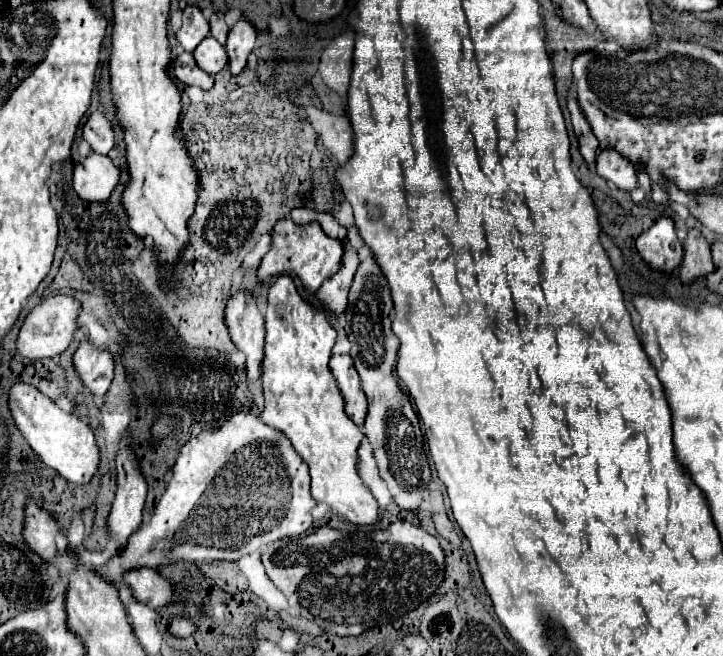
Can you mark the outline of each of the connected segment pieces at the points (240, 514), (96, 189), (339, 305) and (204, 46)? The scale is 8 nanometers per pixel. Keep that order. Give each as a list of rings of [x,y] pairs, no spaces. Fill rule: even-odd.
[[[237,412],[237,414],[233,414],[233,416],[231,416],[221,428],[201,432],[197,438],[189,440],[189,442],[181,448],[181,454],[179,454],[179,458],[177,458],[177,462],[175,462],[175,466],[173,466],[173,476],[171,476],[171,480],[169,480],[169,484],[167,484],[165,494],[161,496],[159,504],[155,506],[155,512],[153,512],[151,520],[149,520],[149,522],[143,522],[143,524],[139,526],[139,530],[137,530],[135,534],[131,534],[131,538],[127,540],[127,546],[125,546],[123,550],[119,550],[119,554],[113,556],[113,558],[109,560],[107,566],[97,568],[95,572],[97,572],[101,578],[105,578],[107,582],[115,584],[115,586],[125,586],[125,582],[123,582],[123,574],[125,574],[125,570],[159,568],[159,566],[165,566],[165,564],[171,564],[171,562],[181,562],[181,560],[185,560],[185,562],[227,560],[227,558],[233,558],[233,560],[235,560],[235,554],[237,554],[237,556],[253,554],[253,552],[257,552],[261,546],[265,546],[265,544],[269,544],[269,542],[273,542],[273,540],[301,536],[301,534],[305,534],[305,532],[311,528],[311,524],[313,524],[311,510],[313,510],[313,506],[317,504],[317,502],[311,498],[309,488],[311,488],[311,486],[309,486],[307,464],[303,462],[303,458],[299,458],[299,454],[295,454],[295,450],[293,450],[289,438],[287,438],[283,432],[279,432],[279,430],[275,430],[275,428],[263,424],[257,416],[253,416],[253,414],[249,414],[249,412]],[[235,528],[247,528],[245,532],[251,532],[251,544],[239,544],[237,538],[235,538],[235,532],[237,532]]]
[[[89,154],[85,160],[75,164],[73,172],[73,190],[89,202],[105,200],[111,196],[113,188],[121,178],[121,170],[113,164],[109,156]]]
[[[345,240],[345,254],[343,254],[343,266],[339,268],[339,272],[323,282],[323,286],[317,292],[317,298],[333,312],[343,312],[347,308],[347,292],[351,288],[355,273],[360,264],[357,258],[357,252],[351,248],[351,244]]]
[[[207,36],[195,48],[193,56],[195,56],[195,62],[199,66],[203,66],[203,70],[207,74],[219,74],[227,66],[227,52],[225,52],[225,48],[219,42],[215,42],[215,38],[211,38],[211,36]]]

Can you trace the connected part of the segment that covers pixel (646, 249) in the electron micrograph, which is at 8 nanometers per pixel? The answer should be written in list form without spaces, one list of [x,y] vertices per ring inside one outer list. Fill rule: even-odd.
[[[663,216],[637,238],[637,250],[645,262],[667,274],[681,264],[683,246],[675,236],[675,224],[671,218]]]

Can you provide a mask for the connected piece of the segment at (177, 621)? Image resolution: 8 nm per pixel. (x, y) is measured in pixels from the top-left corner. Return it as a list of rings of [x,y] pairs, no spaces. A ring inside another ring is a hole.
[[[173,618],[173,622],[171,622],[169,630],[171,630],[175,636],[187,638],[187,636],[195,630],[195,626],[193,626],[193,624],[191,624],[191,620],[187,620],[187,618]]]

